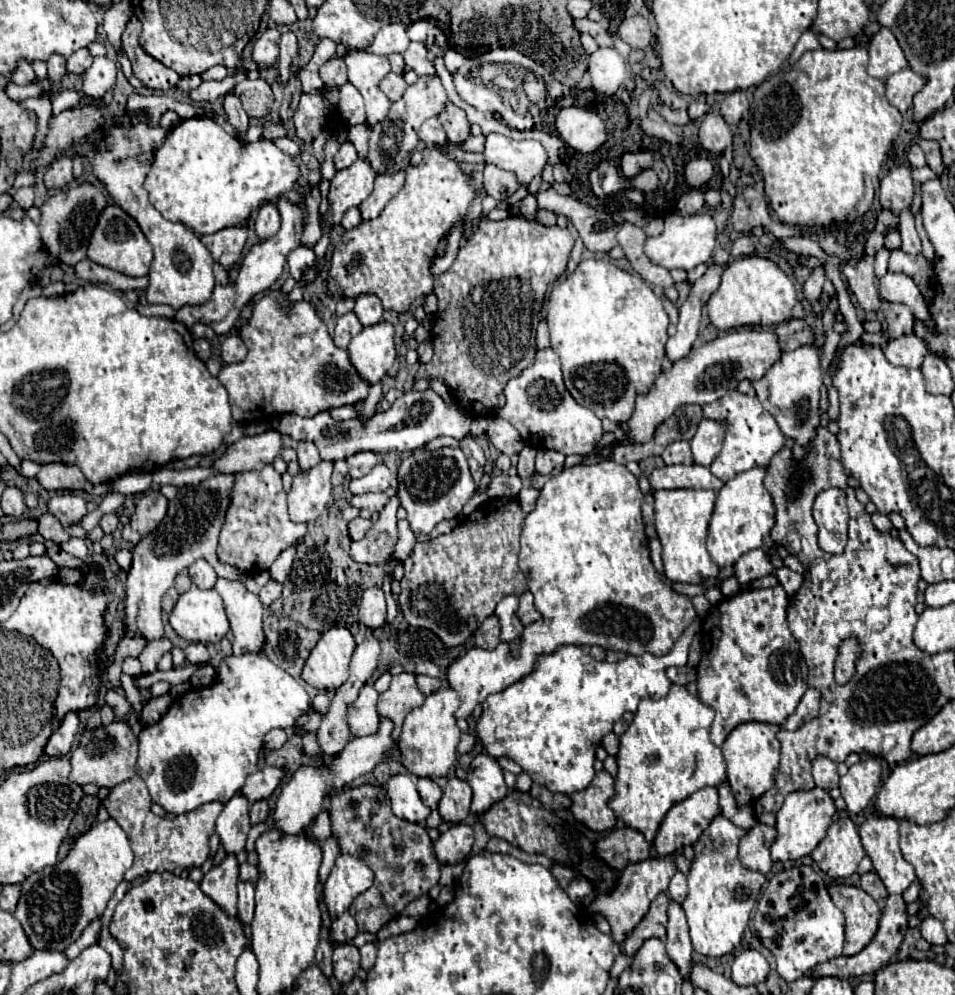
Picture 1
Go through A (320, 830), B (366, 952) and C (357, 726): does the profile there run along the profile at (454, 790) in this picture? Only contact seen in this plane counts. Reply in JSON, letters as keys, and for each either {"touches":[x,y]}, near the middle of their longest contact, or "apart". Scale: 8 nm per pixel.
{"A":"apart","B":"apart","C":"apart"}

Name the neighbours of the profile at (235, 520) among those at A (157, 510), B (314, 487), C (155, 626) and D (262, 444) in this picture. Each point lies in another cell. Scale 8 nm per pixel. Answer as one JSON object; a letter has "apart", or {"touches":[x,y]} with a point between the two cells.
{"A":"apart","B":{"touches":[288,513]},"C":{"touches":[221,530]},"D":{"touches":[254,469]}}

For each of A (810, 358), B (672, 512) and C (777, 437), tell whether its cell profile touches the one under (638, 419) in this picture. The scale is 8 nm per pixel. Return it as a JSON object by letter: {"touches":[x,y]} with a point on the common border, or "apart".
{"A":{"touches":[769,368]},"B":"apart","C":{"touches":[719,397]}}

